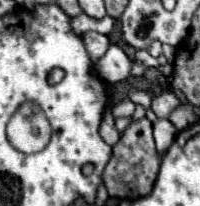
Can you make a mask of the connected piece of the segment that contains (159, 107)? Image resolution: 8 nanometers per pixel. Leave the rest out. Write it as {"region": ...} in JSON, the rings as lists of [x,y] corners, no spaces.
{"region":[[[163,92],[163,94],[159,94],[157,98],[153,98],[153,112],[157,114],[157,118],[169,118],[171,112],[181,106],[181,102],[179,102],[177,96],[167,98],[167,94],[173,96],[171,92]]]}

